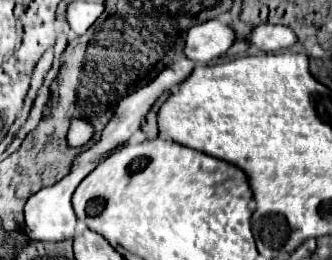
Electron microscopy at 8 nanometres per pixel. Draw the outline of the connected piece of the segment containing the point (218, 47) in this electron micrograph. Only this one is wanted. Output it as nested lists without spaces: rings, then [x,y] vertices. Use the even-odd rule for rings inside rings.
[[[211,19],[189,29],[185,57],[193,59],[195,63],[211,63],[213,59],[223,55],[233,43],[235,29],[221,19]]]

